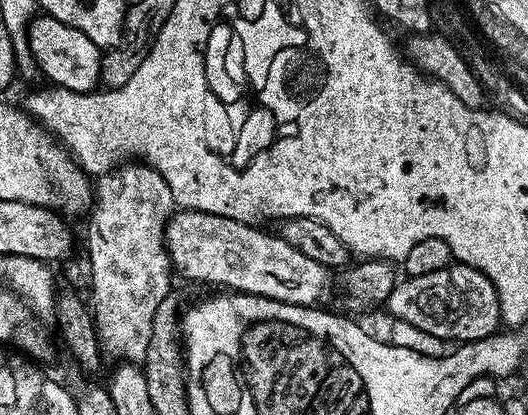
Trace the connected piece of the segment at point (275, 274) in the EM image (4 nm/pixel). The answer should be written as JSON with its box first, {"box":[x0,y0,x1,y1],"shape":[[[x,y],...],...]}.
{"box":[165,208,330,305],"shape":[[[190,208],[174,211],[165,225],[165,251],[169,254],[172,271],[176,275],[178,272],[185,280],[198,280],[201,284],[222,284],[222,289],[246,292],[248,296],[262,296],[288,304],[316,305],[320,301],[317,299],[324,294],[329,284],[330,269],[289,246],[280,235],[253,227],[257,226],[210,212],[196,212]]]}

